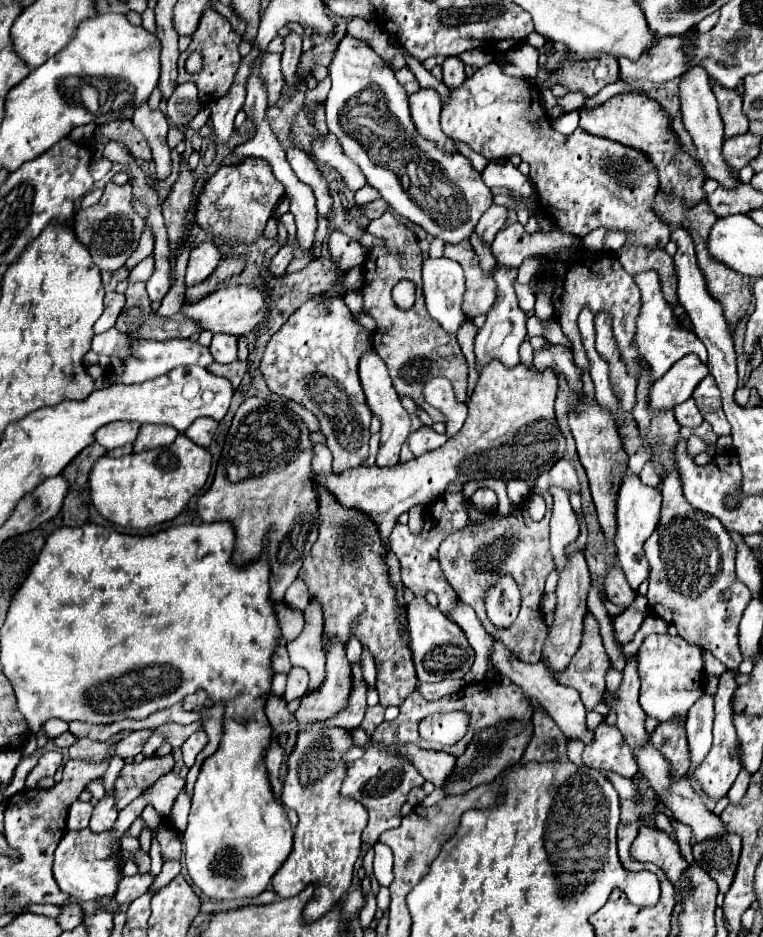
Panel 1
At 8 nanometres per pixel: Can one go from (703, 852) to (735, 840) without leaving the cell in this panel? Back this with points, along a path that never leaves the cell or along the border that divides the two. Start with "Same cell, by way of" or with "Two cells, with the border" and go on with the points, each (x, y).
Same cell, by way of (718, 843)

